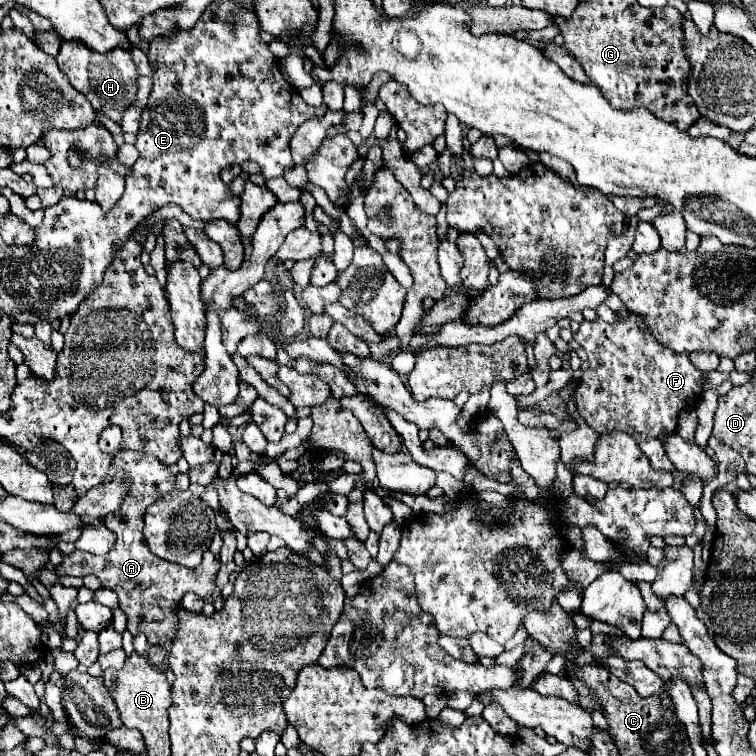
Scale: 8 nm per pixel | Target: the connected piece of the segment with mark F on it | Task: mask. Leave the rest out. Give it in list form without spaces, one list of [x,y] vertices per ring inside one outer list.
[[[619,312],[619,314],[623,316],[623,320],[617,324],[607,324],[601,318],[593,322],[585,320],[581,322],[579,332],[573,334],[575,342],[587,352],[587,358],[589,358],[589,368],[583,372],[581,382],[573,394],[577,412],[595,432],[609,434],[609,432],[619,430],[619,432],[629,434],[631,438],[637,440],[641,452],[649,458],[653,468],[665,468],[674,473],[675,466],[665,456],[663,430],[676,430],[679,410],[689,408],[699,398],[699,394],[703,392],[701,386],[705,382],[703,372],[697,370],[689,362],[687,354],[675,354],[669,348],[657,344],[657,340],[649,336],[649,328],[645,328],[645,320],[641,320],[641,316],[635,316],[633,312]]]

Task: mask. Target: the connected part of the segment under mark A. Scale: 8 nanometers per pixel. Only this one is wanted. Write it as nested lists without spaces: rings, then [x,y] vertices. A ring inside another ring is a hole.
[[[121,450],[111,462],[107,478],[111,478],[113,472],[117,472],[117,468],[125,468],[125,472],[129,472],[131,476],[131,482],[129,482],[129,496],[125,498],[125,504],[121,504],[117,514],[109,514],[105,522],[105,526],[117,536],[113,550],[105,556],[73,552],[69,556],[63,556],[63,562],[55,568],[59,576],[95,574],[101,580],[103,588],[111,588],[113,592],[117,592],[119,608],[125,612],[127,630],[133,636],[145,634],[149,644],[167,644],[173,640],[173,632],[177,632],[177,618],[173,616],[173,604],[179,604],[185,592],[195,592],[203,600],[211,600],[211,596],[215,594],[215,574],[219,570],[219,560],[211,552],[205,552],[203,562],[197,568],[185,568],[153,556],[145,546],[143,516],[145,510],[161,494],[175,490],[177,470],[165,466],[161,460],[149,456],[147,452],[135,452],[135,450]]]

